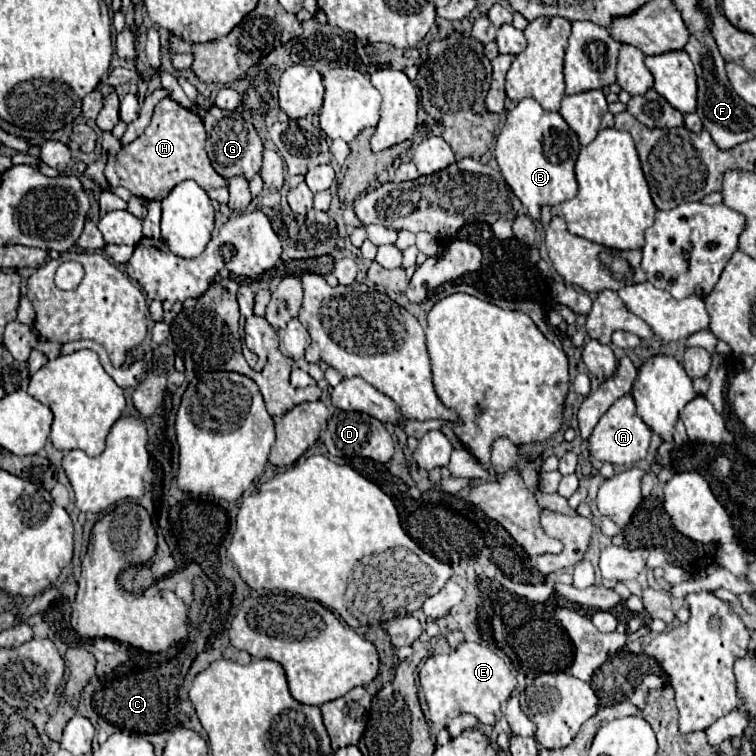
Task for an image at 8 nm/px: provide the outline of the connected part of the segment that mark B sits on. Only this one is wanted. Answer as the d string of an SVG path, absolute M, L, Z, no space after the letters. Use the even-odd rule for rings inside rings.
M522 99L512 111L508 111L506 125L498 133L494 149L502 177L510 185L512 193L522 201L534 223L540 223L540 209L544 205L558 205L578 193L578 183L574 177L578 153L580 143L576 133L568 127L560 113L542 109L536 99Z

